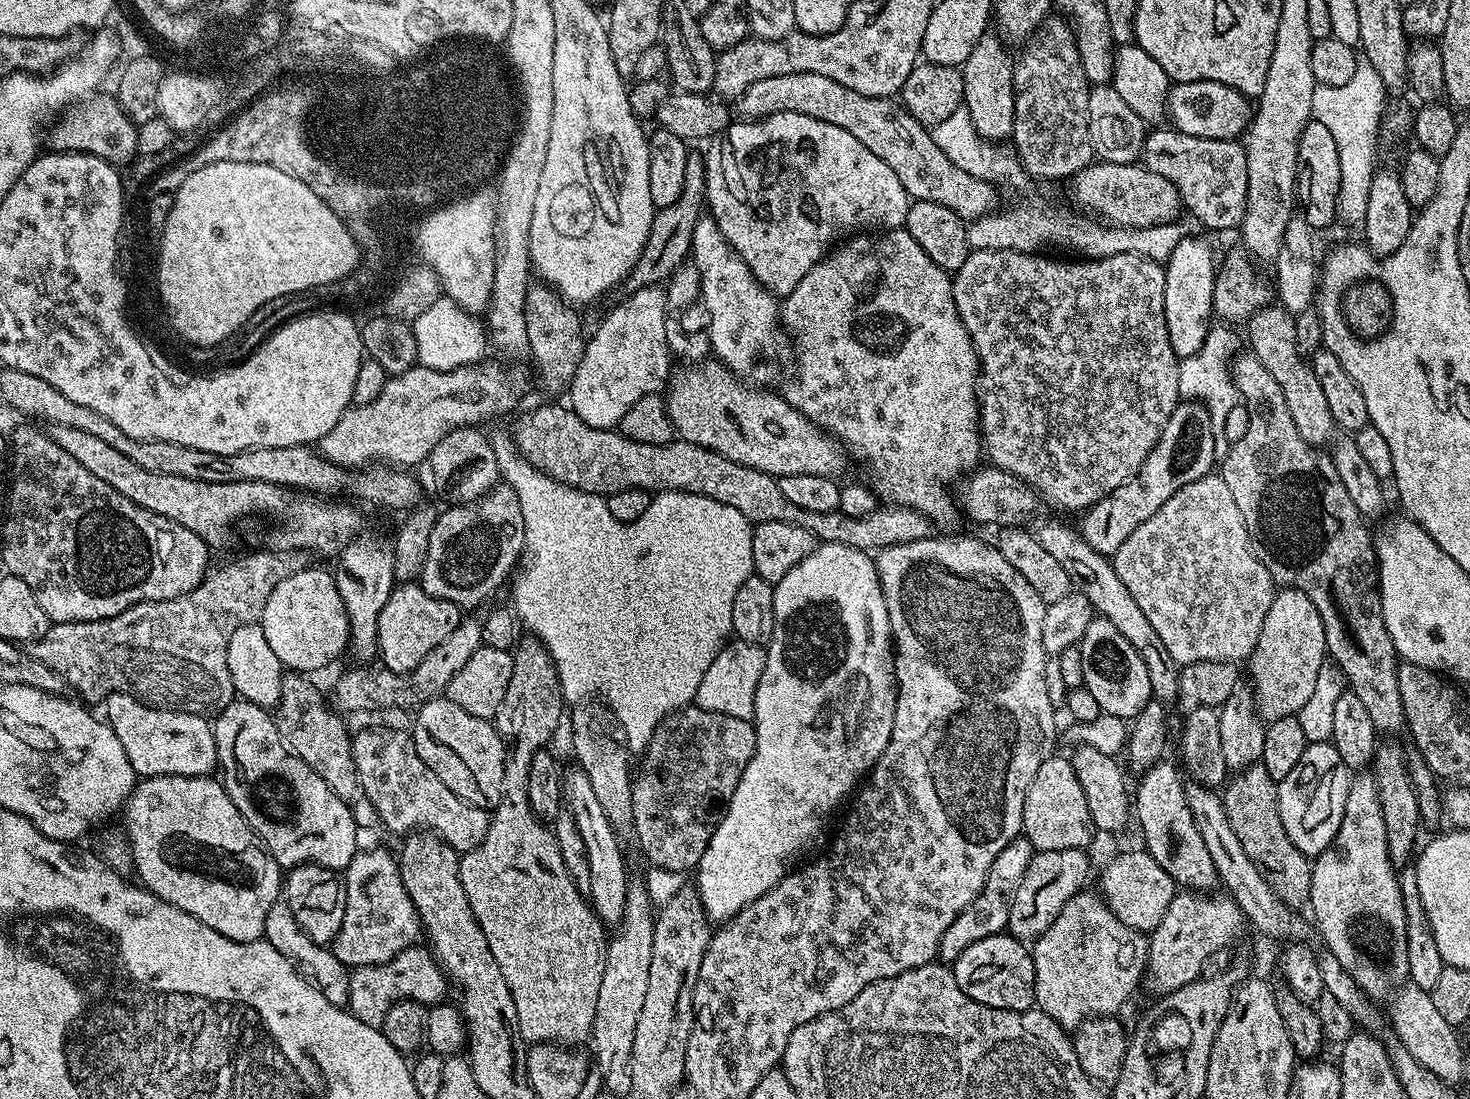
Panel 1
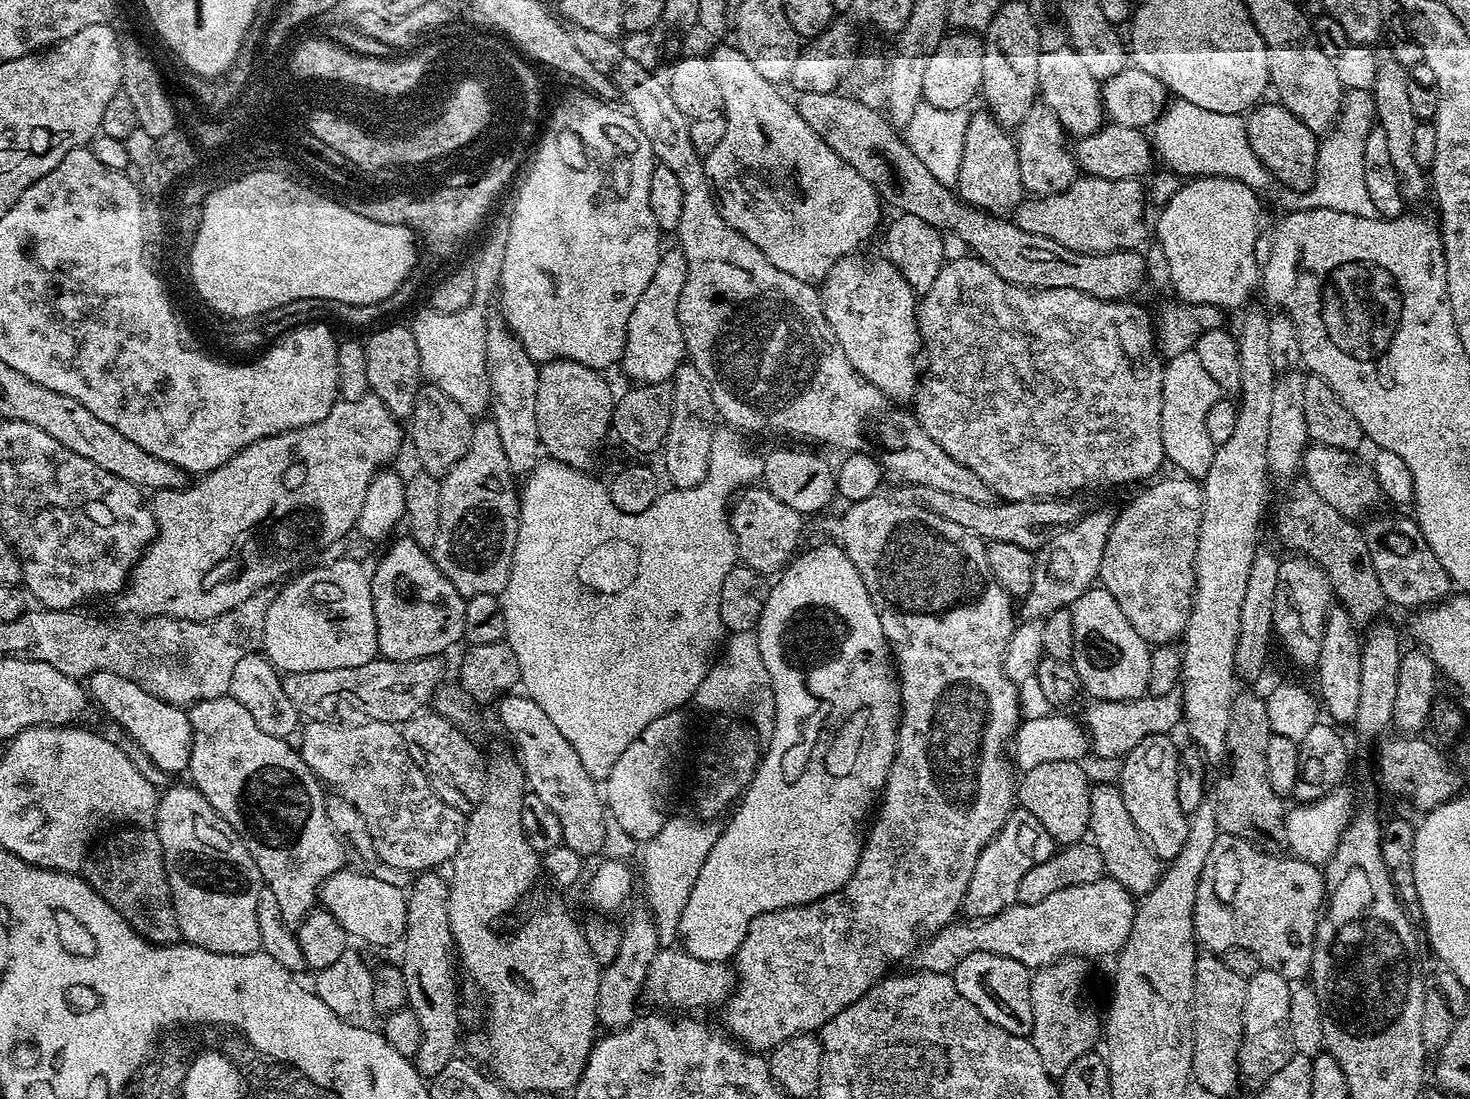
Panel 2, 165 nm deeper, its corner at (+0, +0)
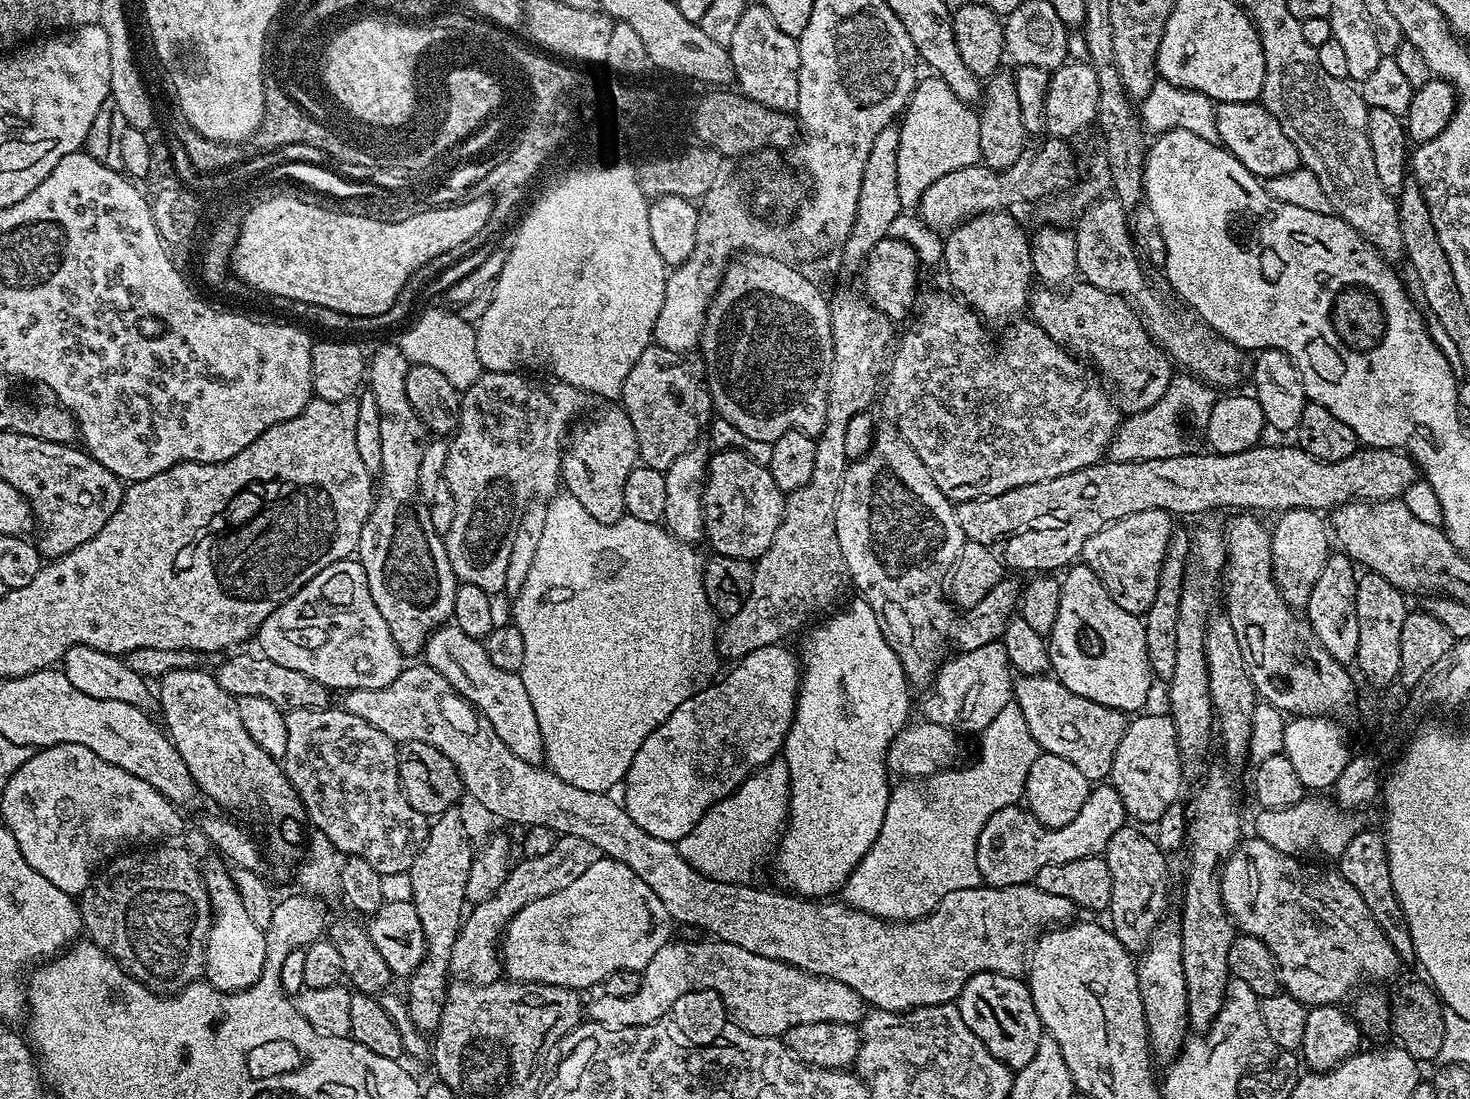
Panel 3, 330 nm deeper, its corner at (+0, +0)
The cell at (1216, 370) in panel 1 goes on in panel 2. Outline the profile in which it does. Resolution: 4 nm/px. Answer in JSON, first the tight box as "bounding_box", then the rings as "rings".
{"bounding_box":[1162,350,1222,478],"rings":[[[1189,350],[1171,357],[1164,364],[1164,382],[1162,384],[1162,444],[1169,465],[1177,468],[1177,473],[1188,478],[1203,478],[1214,462],[1216,446],[1206,430],[1206,414],[1210,406],[1221,399],[1222,391],[1210,378],[1205,367],[1198,360],[1198,354]]]}

